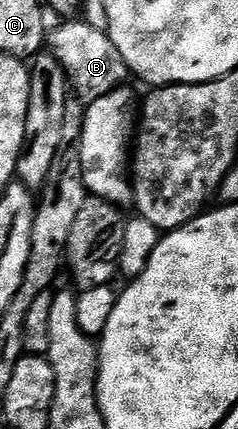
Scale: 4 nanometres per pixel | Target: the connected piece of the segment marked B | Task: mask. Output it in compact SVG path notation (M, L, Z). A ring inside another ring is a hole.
M66 19L48 33L48 49L60 59L67 77L70 78L73 96L89 103L127 84L128 70L120 51L112 43L109 33L96 31L84 19Z

